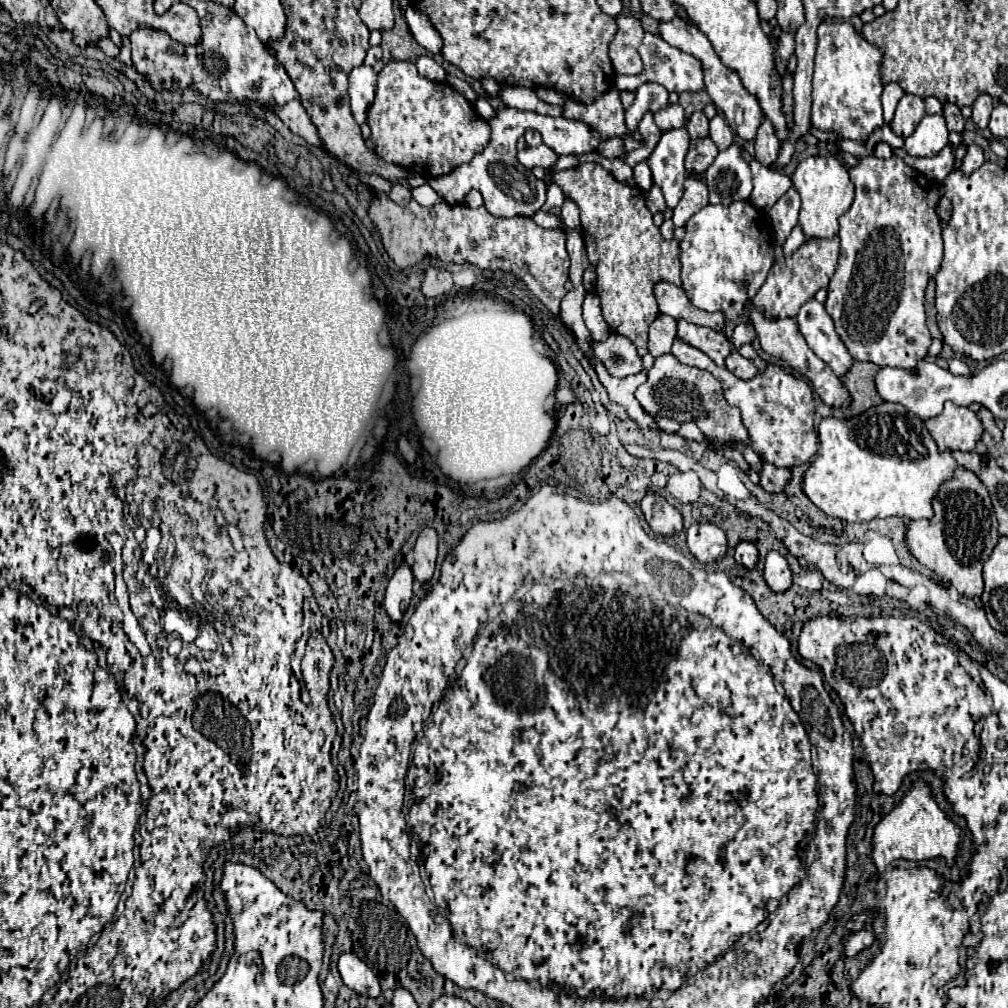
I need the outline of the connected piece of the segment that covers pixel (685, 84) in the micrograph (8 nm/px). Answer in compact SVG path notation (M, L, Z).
M646 33L644 35L644 41L640 45L640 57L644 61L644 71L641 74L635 76L616 75L615 87L619 91L630 90L635 91L644 83L660 83L664 85L670 93L694 93L694 91L704 91L704 75L702 75L702 63L684 53L684 51L678 51L676 47L668 45L660 35L654 35L654 33Z

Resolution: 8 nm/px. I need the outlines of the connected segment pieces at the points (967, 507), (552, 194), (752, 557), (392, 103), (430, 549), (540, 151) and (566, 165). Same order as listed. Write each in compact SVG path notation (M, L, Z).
M956 469L952 479L944 481L932 499L934 517L910 521L906 527L908 551L930 571L950 581L952 587L974 597L982 593L982 565L998 543L998 523L990 495L980 479L968 469Z
M550 183L548 185L548 199L546 199L546 203L544 203L544 211L546 213L560 213L560 209L562 209L562 203L564 203L564 199L566 199L566 195L564 195L564 191L556 185L556 183Z
M742 541L734 547L734 559L736 563L744 565L746 569L752 569L758 563L758 549L750 541Z
M410 61L388 63L378 73L378 89L368 111L368 125L372 129L370 139L376 143L376 153L382 159L396 163L410 173L422 175L424 179L446 175L462 163L470 163L472 157L482 153L490 143L490 125L476 113L474 105L448 83L434 83L422 77Z
M432 527L422 529L422 533L416 541L416 547L414 547L414 565L412 565L414 579L418 579L420 583L426 583L434 573L436 549L438 549L436 531Z
M540 145L540 147L526 147L518 151L517 159L526 169L532 169L532 167L550 169L552 163L558 159L558 155L550 147Z
M568 155L568 157L560 157L556 163L554 163L554 167L550 169L550 175L554 175L554 173L558 173L558 171L562 171L562 169L570 169L570 167L576 167L580 163L580 157L578 155Z

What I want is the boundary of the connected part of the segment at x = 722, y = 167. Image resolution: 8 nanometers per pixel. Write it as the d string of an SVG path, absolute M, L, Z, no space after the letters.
M734 141L726 151L720 151L718 157L714 159L714 163L704 173L704 183L710 191L710 203L712 205L728 207L734 201L746 201L752 193L752 173L750 173L748 161L742 157L742 145L738 145Z

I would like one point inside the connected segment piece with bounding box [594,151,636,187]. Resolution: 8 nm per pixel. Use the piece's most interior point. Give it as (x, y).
(619, 169)

